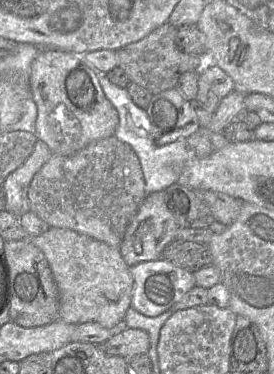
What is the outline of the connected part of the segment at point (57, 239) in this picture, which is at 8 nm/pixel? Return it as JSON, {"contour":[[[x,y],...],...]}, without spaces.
{"contour":[[[49,227],[44,233],[30,238],[44,253],[52,271],[59,291],[61,320],[72,324],[96,322],[109,329],[123,325],[126,312],[131,306],[133,277],[131,267],[123,259],[120,248],[111,247],[87,235],[60,227]]]}

